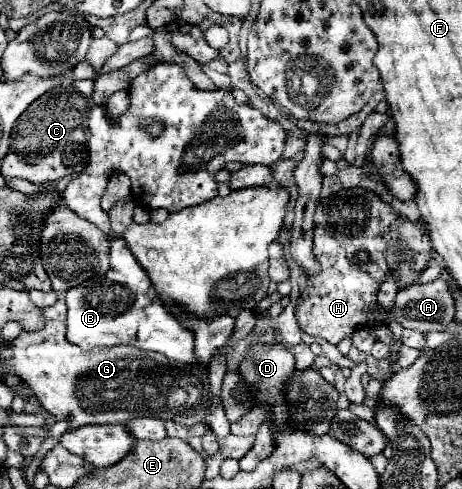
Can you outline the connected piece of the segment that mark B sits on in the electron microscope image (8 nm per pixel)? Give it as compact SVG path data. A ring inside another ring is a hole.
M123 237L111 239L111 269L105 275L87 279L67 291L67 341L91 351L95 347L133 345L145 351L157 351L171 361L197 363L193 353L193 333L171 317L155 293L145 269L131 257Z

